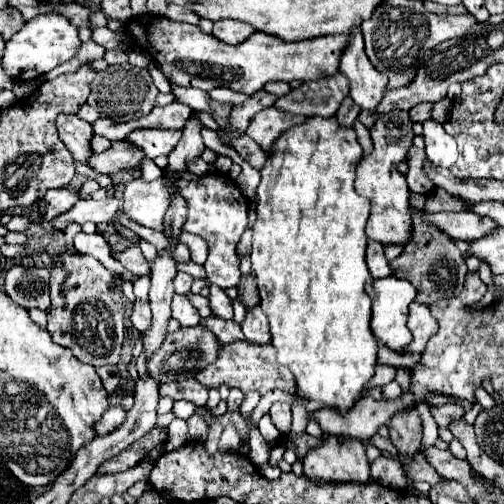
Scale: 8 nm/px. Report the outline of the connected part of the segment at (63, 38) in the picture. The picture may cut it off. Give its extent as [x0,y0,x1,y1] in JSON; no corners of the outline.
[2,14,80,80]

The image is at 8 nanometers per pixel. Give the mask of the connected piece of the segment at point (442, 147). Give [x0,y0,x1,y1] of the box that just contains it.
[422,120,458,168]

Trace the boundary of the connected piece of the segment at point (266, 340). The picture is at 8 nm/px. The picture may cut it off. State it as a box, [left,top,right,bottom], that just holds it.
[240,306,272,344]

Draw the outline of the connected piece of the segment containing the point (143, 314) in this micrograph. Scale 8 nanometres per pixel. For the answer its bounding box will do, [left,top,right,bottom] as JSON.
[132,300,150,332]

